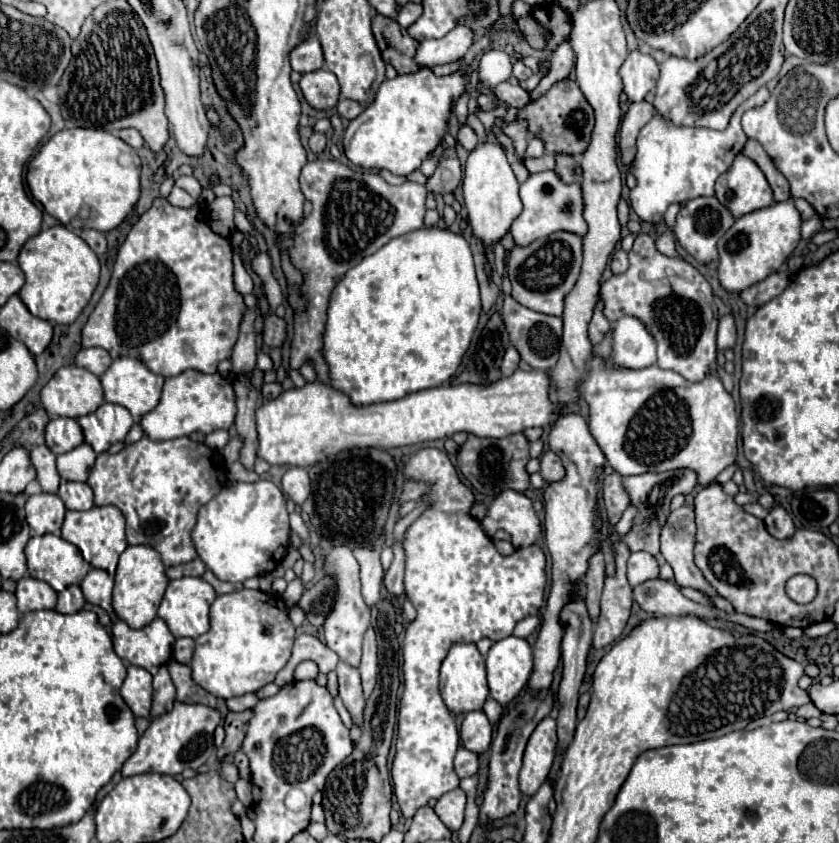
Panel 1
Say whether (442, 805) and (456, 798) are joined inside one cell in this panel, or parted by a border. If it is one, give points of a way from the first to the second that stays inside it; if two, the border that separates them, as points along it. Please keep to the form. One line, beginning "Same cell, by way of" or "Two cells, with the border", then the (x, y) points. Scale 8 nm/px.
Same cell, by way of (446, 800)

